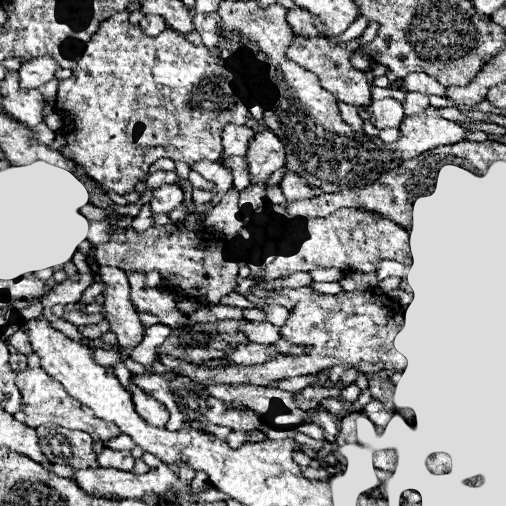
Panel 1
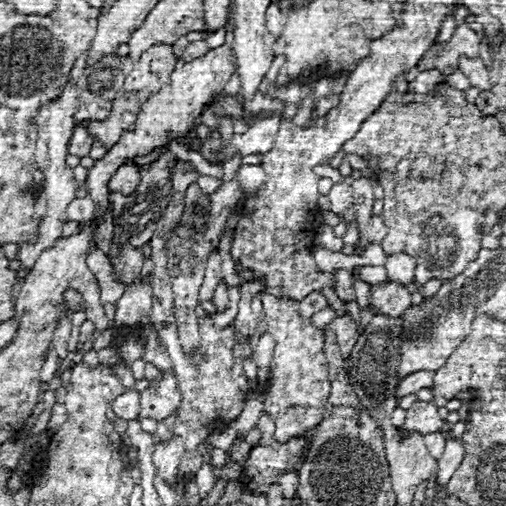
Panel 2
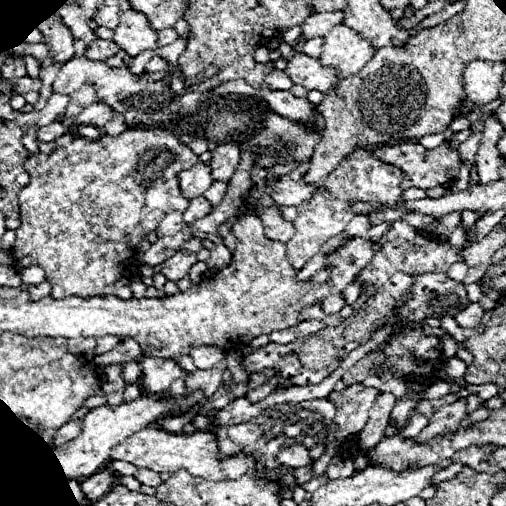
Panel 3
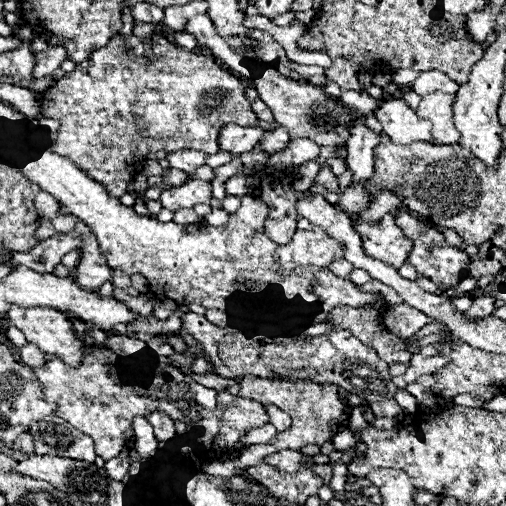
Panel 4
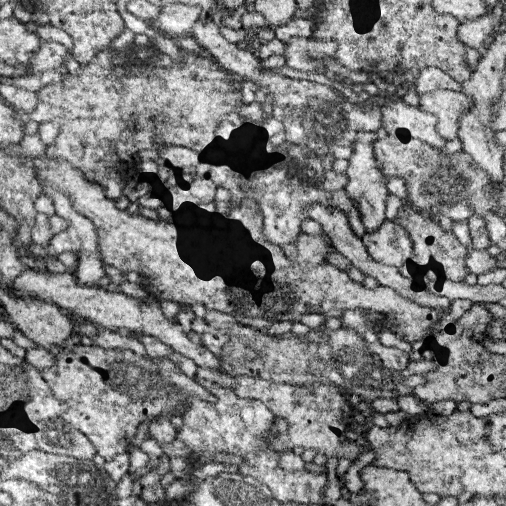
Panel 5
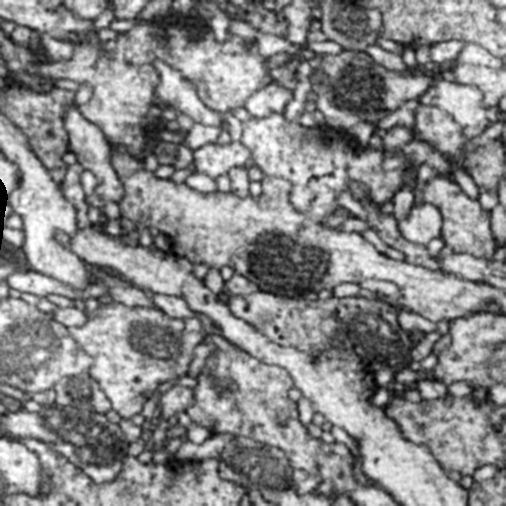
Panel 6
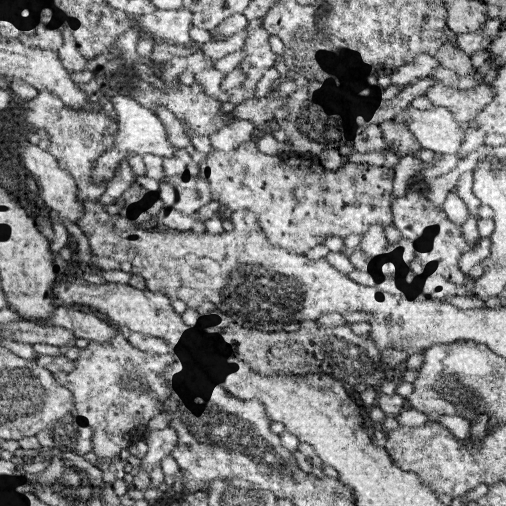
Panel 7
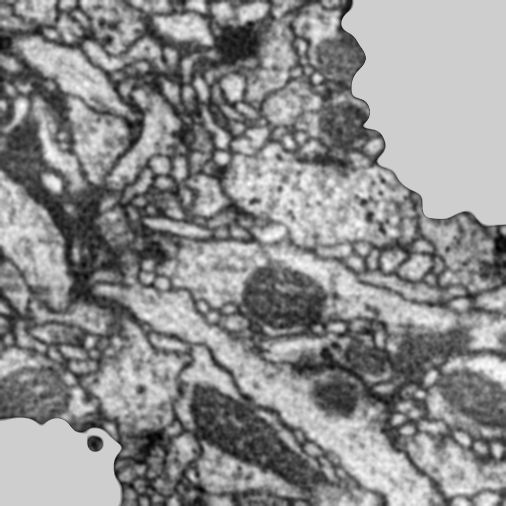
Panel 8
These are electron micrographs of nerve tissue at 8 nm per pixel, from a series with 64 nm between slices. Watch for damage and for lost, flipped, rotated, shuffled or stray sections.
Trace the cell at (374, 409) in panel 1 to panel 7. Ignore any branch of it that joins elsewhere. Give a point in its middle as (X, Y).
(392, 405)

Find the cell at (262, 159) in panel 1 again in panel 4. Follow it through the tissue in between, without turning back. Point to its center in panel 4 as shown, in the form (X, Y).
(278, 140)

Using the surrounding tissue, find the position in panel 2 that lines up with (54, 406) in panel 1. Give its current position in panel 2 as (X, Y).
(136, 80)

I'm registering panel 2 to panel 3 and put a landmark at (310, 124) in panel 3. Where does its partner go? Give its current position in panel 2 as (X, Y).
(375, 395)

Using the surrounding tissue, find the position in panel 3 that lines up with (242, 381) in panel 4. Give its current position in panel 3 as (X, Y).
(339, 375)

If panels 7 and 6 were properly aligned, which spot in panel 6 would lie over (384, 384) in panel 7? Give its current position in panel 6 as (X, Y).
(405, 358)

